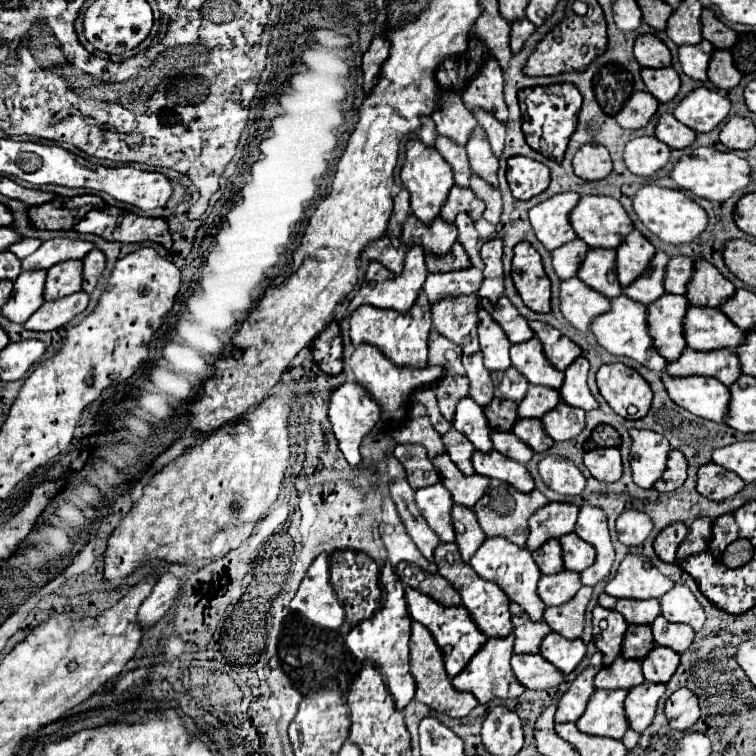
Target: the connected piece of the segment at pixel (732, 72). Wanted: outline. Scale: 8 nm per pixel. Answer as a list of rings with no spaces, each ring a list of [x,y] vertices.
[[[715,50],[709,60],[709,80],[717,88],[731,90],[739,84],[741,72],[733,64],[733,56],[729,50]]]

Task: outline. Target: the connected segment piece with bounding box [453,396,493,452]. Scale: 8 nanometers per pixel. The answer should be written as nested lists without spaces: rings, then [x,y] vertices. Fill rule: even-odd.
[[[469,396],[459,402],[459,406],[455,410],[453,426],[469,438],[469,442],[475,446],[475,450],[489,452],[493,448],[491,438],[489,438],[491,430],[487,426],[487,418],[483,414],[483,408],[475,400],[471,400]]]

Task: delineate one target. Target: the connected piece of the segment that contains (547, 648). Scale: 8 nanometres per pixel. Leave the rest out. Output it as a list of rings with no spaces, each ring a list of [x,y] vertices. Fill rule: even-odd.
[[[549,632],[541,642],[541,652],[539,654],[547,662],[557,666],[559,672],[569,674],[583,660],[585,644],[583,644],[583,640],[567,640],[557,632]]]

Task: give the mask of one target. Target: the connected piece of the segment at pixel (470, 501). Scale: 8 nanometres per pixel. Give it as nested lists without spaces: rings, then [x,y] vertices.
[[[441,454],[439,458],[435,458],[433,466],[435,466],[443,486],[451,492],[451,498],[455,504],[473,508],[475,502],[485,494],[485,490],[489,486],[487,476],[479,476],[479,474],[465,476],[465,474],[461,474],[447,454]]]

